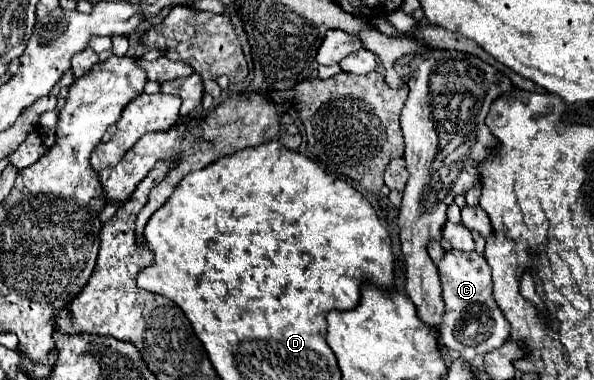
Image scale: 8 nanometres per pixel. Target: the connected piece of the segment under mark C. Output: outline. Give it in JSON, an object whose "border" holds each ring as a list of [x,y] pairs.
{"border":[[[445,250],[443,260],[437,264],[441,284],[443,284],[443,300],[445,314],[439,330],[441,342],[459,352],[459,356],[471,362],[477,354],[487,354],[509,340],[509,322],[503,318],[501,308],[493,300],[493,282],[491,270],[481,254],[461,252],[461,250]]]}

